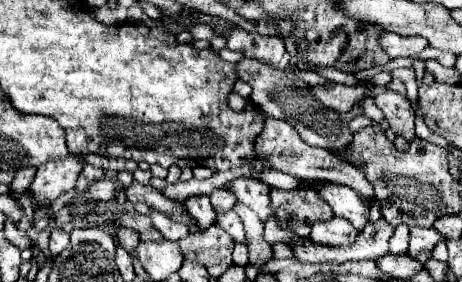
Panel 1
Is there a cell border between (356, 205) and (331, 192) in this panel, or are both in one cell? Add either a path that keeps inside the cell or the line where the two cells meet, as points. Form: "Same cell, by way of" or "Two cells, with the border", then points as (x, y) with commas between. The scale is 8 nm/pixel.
Same cell, by way of (341, 204)

